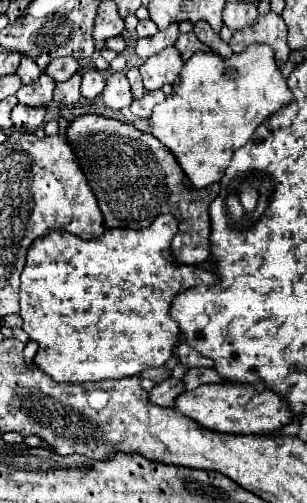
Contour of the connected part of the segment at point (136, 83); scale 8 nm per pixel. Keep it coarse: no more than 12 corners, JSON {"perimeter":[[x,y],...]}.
{"perimeter":[[137,68],[127,70],[133,98],[141,98],[145,88]]}

